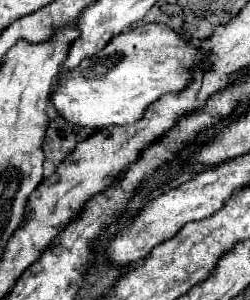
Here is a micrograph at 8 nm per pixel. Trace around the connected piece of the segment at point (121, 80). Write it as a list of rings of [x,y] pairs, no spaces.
[[[145,24],[135,30],[127,30],[107,42],[107,46],[97,52],[97,56],[85,58],[77,68],[65,70],[59,74],[57,88],[51,94],[51,104],[55,106],[57,114],[73,126],[87,126],[87,128],[105,128],[105,126],[123,126],[137,122],[145,108],[167,92],[179,92],[189,84],[193,78],[193,68],[201,64],[201,52],[189,46],[181,36],[173,34],[169,26],[163,24]]]

